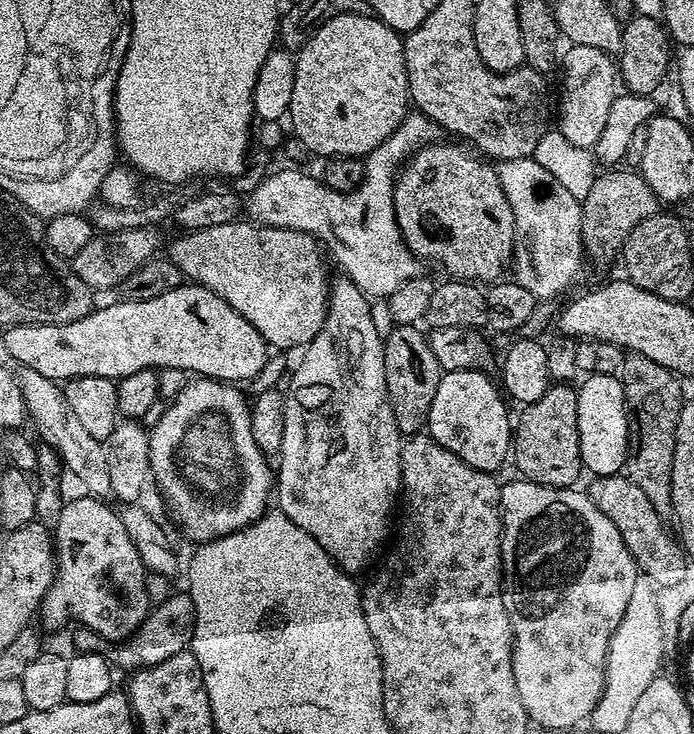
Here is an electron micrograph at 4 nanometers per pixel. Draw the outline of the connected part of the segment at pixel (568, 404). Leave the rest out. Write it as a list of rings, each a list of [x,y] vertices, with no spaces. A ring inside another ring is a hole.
[[[568,382],[553,383],[546,390],[546,394],[542,394],[542,398],[538,398],[538,402],[523,405],[524,412],[518,416],[518,423],[514,428],[512,437],[512,451],[510,453],[511,463],[516,463],[516,468],[523,479],[541,484],[542,486],[550,486],[551,488],[566,488],[575,485],[576,479],[582,473],[582,465],[580,463],[580,443],[578,442],[578,398],[576,397],[577,389]]]

